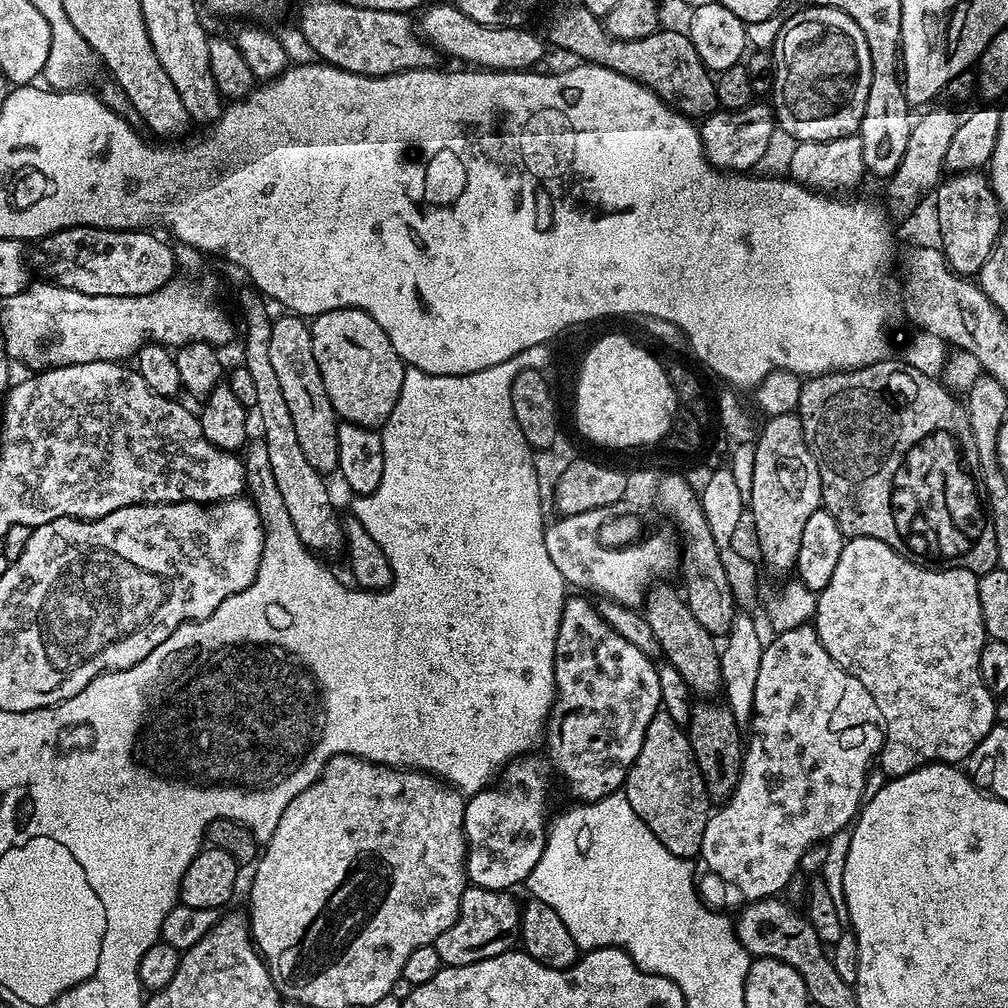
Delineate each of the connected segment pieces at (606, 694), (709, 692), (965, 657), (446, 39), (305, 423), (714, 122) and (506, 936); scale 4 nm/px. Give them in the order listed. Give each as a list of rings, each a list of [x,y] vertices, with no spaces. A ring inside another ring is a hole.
[[[580,594],[572,595],[564,601],[556,635],[554,672],[557,697],[546,725],[546,745],[553,770],[564,779],[565,786],[576,795],[577,801],[587,802],[601,800],[623,789],[630,766],[634,758],[638,758],[638,750],[642,750],[646,726],[650,726],[650,718],[654,718],[662,707],[654,660],[616,633],[600,616],[593,601],[583,600],[588,598]]]
[[[657,582],[649,588],[647,596],[644,597],[642,613],[658,638],[663,659],[678,670],[690,692],[700,698],[715,697],[715,692],[721,691],[723,682],[720,669],[721,649],[716,648],[717,637],[709,634],[706,626],[701,626],[698,618],[690,614],[690,606],[683,595],[677,589],[675,592],[668,582]]]
[[[854,536],[845,539],[842,546],[842,555],[838,558],[838,566],[830,582],[820,591],[816,598],[816,614],[814,627],[818,638],[822,638],[822,646],[826,646],[826,654],[838,662],[866,690],[870,690],[870,698],[880,711],[880,718],[884,730],[884,745],[880,748],[878,767],[884,772],[885,777],[901,776],[910,774],[927,764],[955,764],[967,761],[972,751],[990,734],[990,730],[996,727],[996,701],[997,697],[982,682],[982,674],[978,670],[978,662],[982,654],[982,646],[986,639],[984,619],[982,618],[982,606],[978,598],[977,573],[965,568],[943,568],[940,566],[925,566],[915,560],[908,560],[902,554],[898,554],[886,542],[878,542],[878,538],[866,538]]]
[[[455,3],[432,4],[419,13],[418,31],[427,40],[437,53],[453,56],[456,60],[465,60],[465,65],[475,66],[480,70],[493,72],[522,72],[532,70],[544,56],[546,44],[534,33],[528,32],[527,27],[522,28],[495,28],[486,26],[482,22],[474,22],[474,18],[466,18],[462,10],[458,10]]]
[[[280,314],[272,321],[270,332],[269,357],[270,366],[277,372],[290,418],[293,419],[294,434],[298,437],[298,446],[306,457],[306,462],[317,469],[321,475],[337,471],[338,436],[337,426],[340,423],[333,403],[326,394],[322,374],[314,359],[313,338],[309,323],[295,314]]]
[[[753,102],[738,110],[717,110],[703,117],[698,124],[704,153],[709,162],[721,172],[729,174],[748,174],[755,164],[764,160],[772,135],[777,135],[778,125],[775,115],[767,103]]]
[[[469,886],[462,894],[460,918],[436,939],[436,949],[440,955],[441,965],[457,968],[494,958],[503,952],[511,952],[517,947],[520,935],[521,901],[512,897],[511,891],[499,892]]]

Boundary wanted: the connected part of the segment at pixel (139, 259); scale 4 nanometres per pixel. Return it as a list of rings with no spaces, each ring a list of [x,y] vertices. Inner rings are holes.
[[[74,226],[63,228],[45,236],[35,245],[36,253],[31,253],[33,269],[45,272],[51,283],[61,288],[73,288],[91,296],[141,296],[150,294],[166,286],[177,275],[178,252],[164,240],[159,240],[152,230],[129,230],[127,228],[95,228],[94,226]]]

